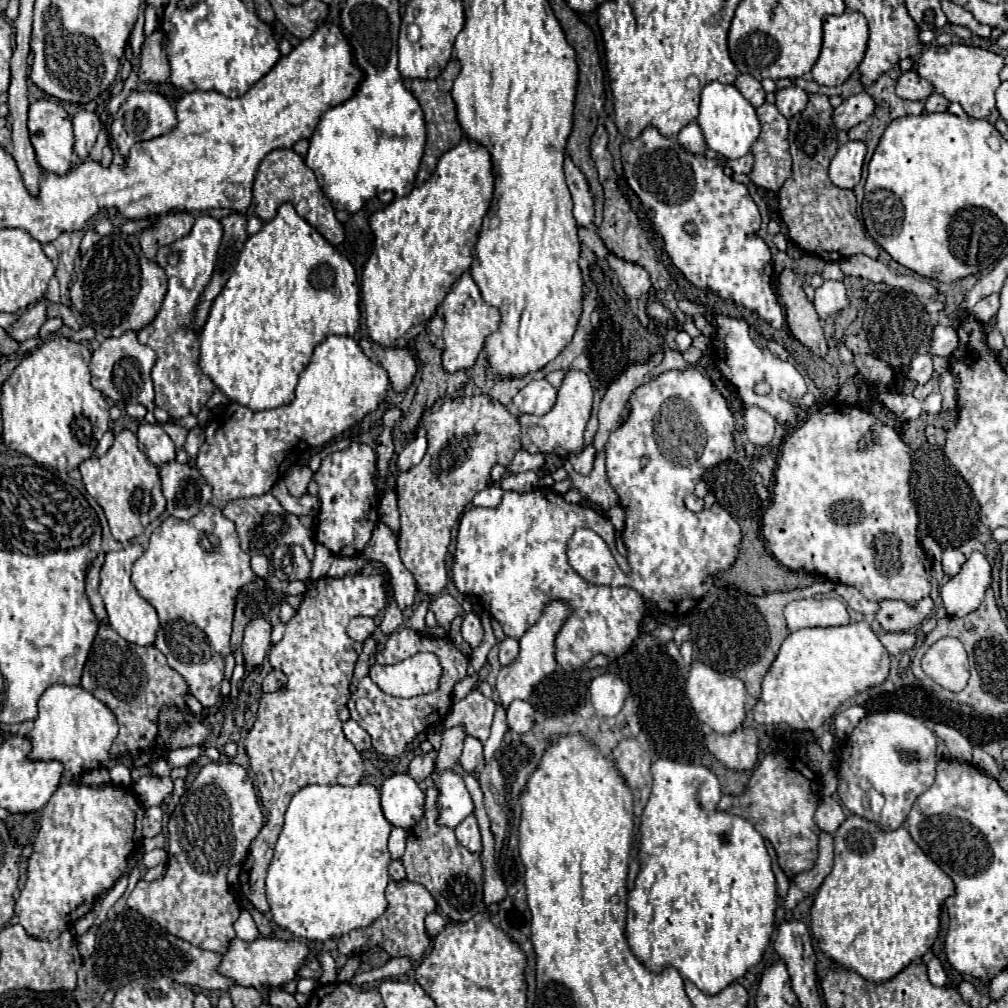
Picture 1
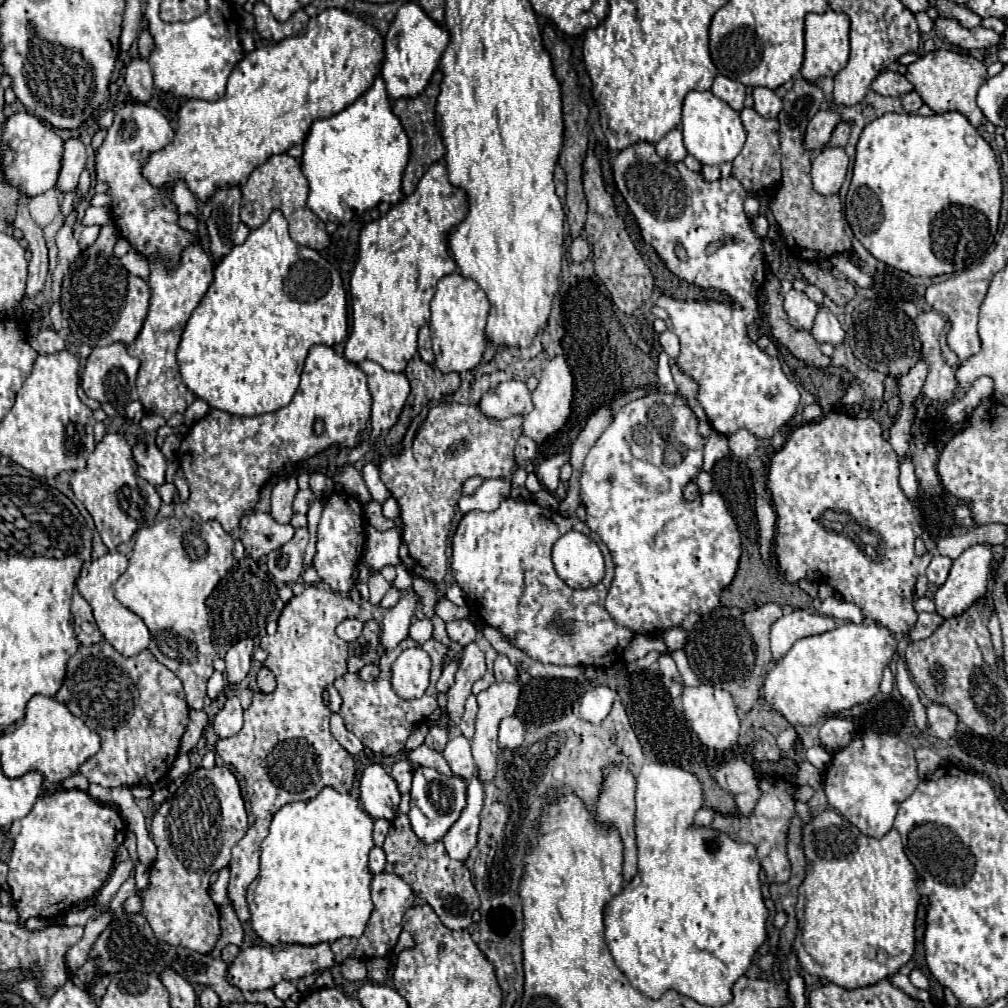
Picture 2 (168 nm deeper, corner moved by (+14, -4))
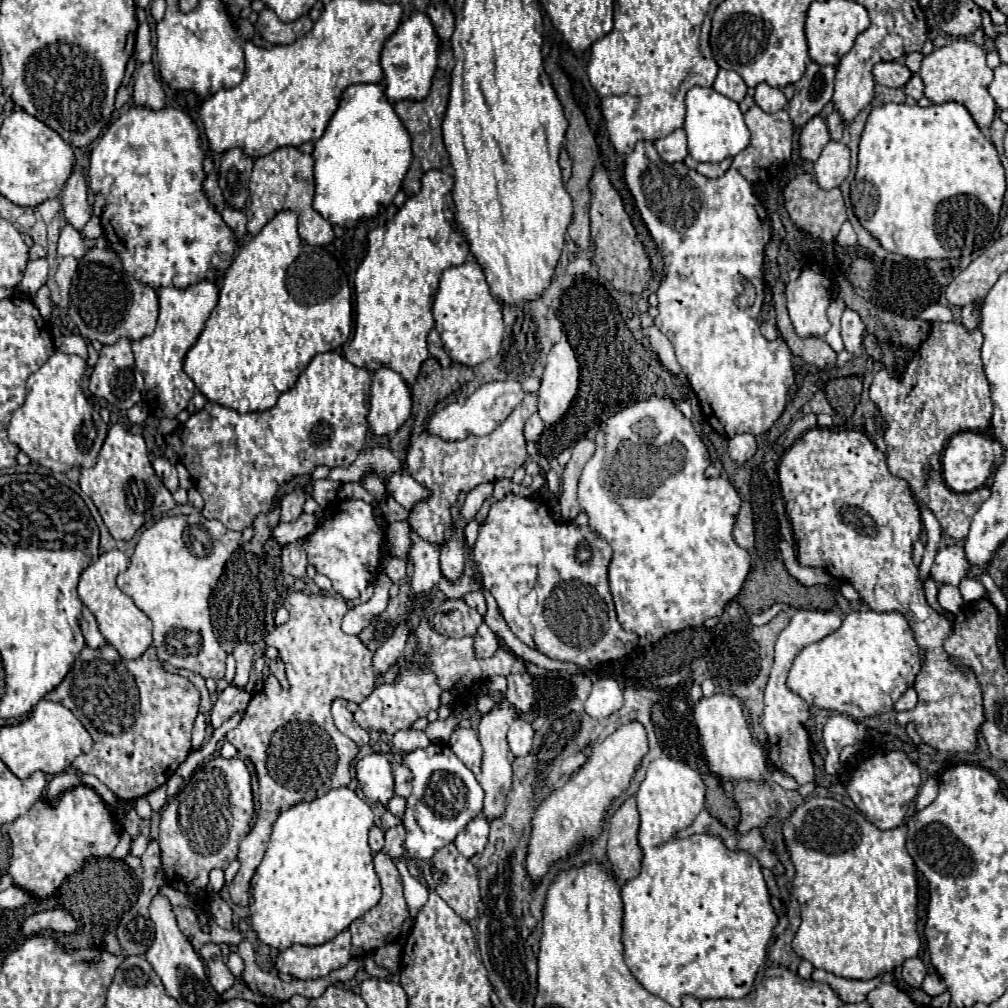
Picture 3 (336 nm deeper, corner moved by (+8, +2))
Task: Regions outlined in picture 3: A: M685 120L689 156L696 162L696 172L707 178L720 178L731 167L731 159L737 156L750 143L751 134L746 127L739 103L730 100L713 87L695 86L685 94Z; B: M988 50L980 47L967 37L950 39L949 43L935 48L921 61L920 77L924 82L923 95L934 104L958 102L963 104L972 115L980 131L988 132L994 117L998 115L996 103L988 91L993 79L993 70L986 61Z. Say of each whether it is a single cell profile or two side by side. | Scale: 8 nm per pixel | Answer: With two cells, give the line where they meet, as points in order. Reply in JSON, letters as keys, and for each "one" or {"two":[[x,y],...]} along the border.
{"A":{"two":[[730,159],[725,158],[717,162],[699,163]]},"B":"one"}

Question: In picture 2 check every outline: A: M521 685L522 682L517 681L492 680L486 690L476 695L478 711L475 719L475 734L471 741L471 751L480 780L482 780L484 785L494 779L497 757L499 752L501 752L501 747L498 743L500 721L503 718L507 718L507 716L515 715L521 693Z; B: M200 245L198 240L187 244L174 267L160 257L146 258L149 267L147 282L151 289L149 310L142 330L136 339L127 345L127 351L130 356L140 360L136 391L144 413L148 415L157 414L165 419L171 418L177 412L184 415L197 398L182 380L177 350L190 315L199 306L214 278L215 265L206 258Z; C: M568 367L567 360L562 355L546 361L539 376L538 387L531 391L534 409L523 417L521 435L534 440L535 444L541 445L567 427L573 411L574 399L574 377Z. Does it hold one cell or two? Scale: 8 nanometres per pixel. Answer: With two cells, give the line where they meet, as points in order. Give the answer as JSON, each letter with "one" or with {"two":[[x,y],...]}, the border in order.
{"A":"one","B":"one","C":"one"}

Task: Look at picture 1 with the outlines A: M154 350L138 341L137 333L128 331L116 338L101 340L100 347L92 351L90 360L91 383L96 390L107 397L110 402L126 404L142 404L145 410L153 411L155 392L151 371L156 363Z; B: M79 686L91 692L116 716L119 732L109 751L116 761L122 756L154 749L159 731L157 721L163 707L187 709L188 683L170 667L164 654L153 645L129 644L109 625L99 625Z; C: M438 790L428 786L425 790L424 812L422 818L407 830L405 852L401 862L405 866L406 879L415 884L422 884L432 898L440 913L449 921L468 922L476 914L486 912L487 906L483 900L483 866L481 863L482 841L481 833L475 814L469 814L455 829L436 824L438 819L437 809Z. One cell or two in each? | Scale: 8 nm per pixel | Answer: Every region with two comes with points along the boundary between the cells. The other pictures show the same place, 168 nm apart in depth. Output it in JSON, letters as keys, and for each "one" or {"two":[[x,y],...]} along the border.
{"A":"one","B":"one","C":{"two":[[455,829],[455,837],[470,852],[480,853]]}}

